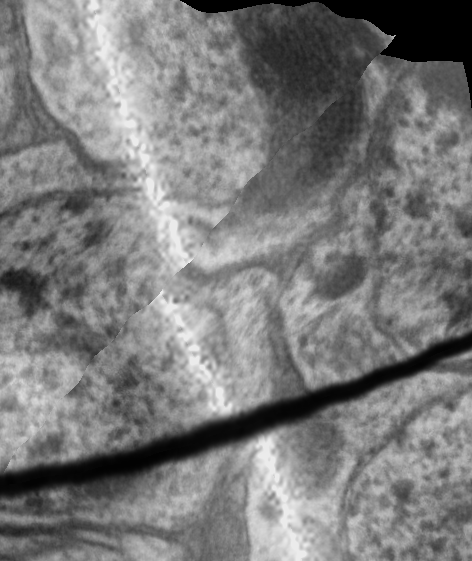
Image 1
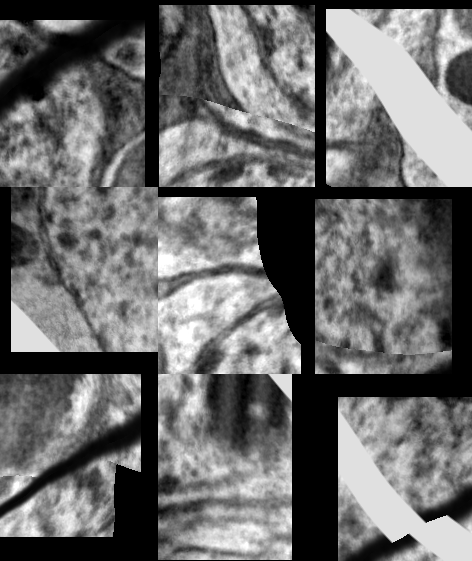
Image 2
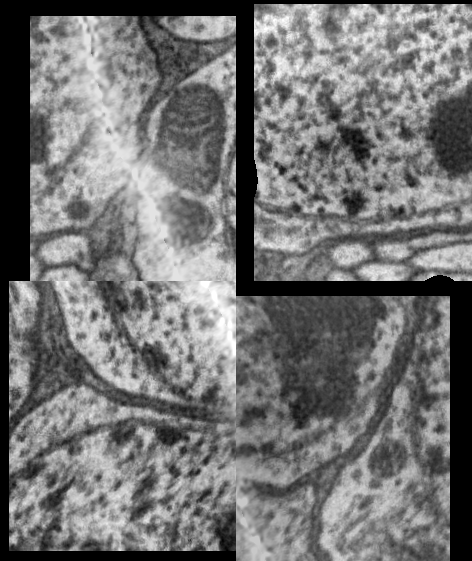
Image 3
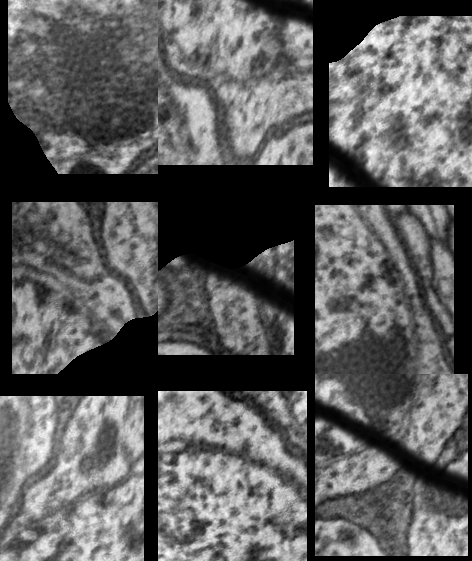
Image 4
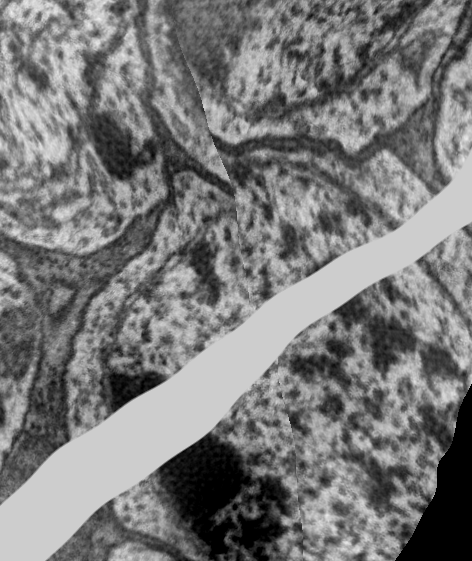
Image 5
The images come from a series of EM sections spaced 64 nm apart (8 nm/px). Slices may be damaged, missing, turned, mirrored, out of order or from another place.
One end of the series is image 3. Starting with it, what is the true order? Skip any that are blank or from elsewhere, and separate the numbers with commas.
3, 2, 4, 1, 5

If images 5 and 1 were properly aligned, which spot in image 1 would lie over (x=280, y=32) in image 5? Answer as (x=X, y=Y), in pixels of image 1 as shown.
(x=218, y=115)

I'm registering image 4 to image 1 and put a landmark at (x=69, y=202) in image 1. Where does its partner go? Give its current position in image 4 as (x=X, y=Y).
(x=272, y=324)

